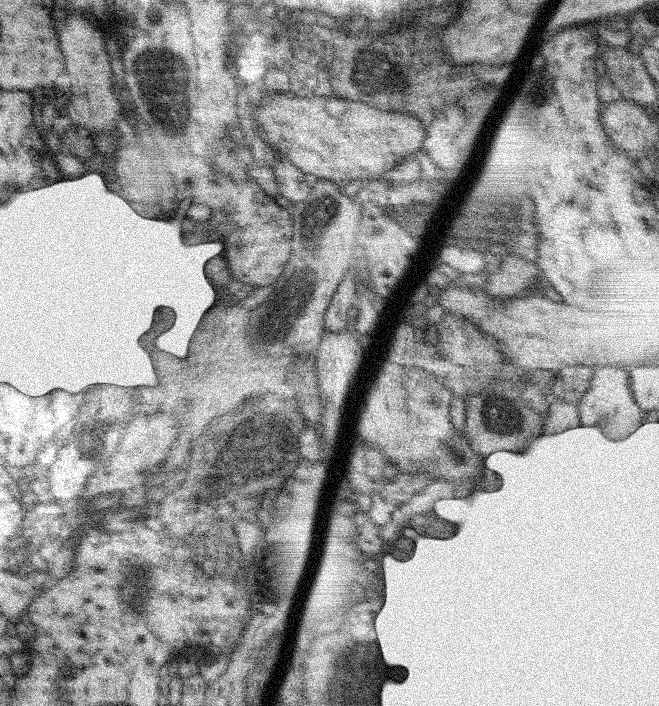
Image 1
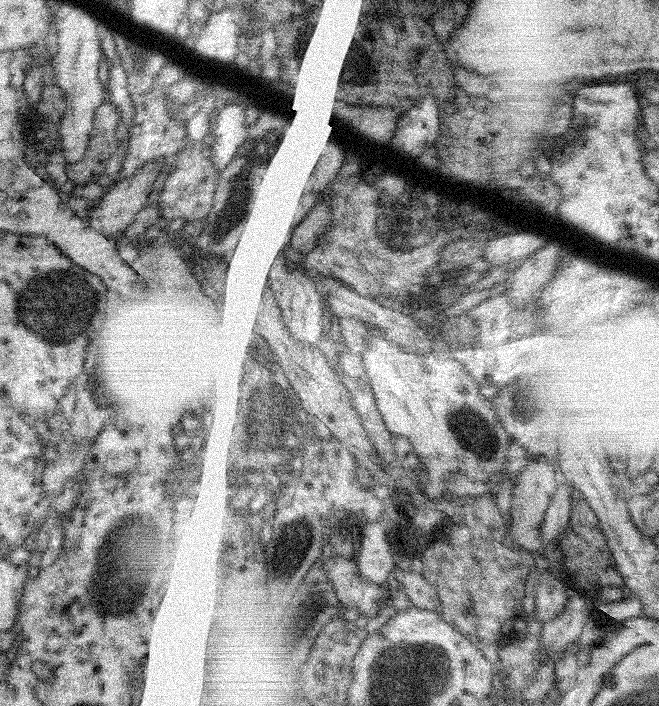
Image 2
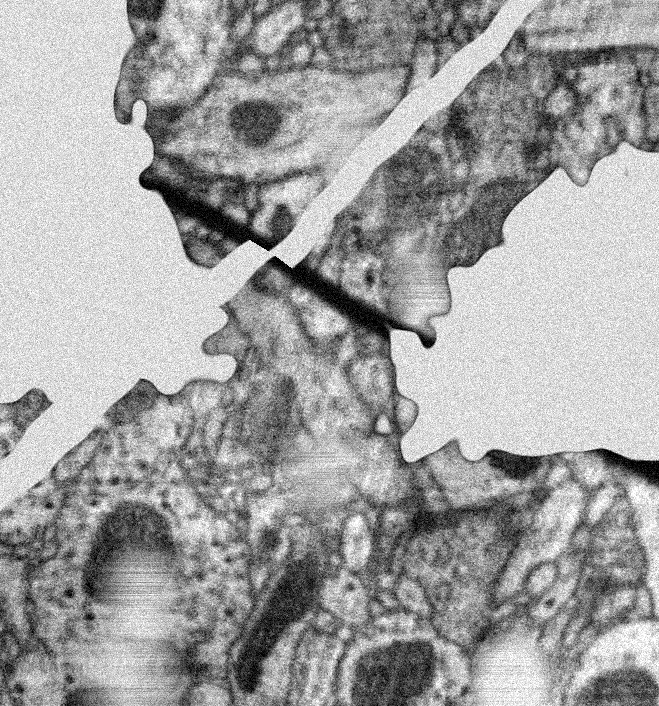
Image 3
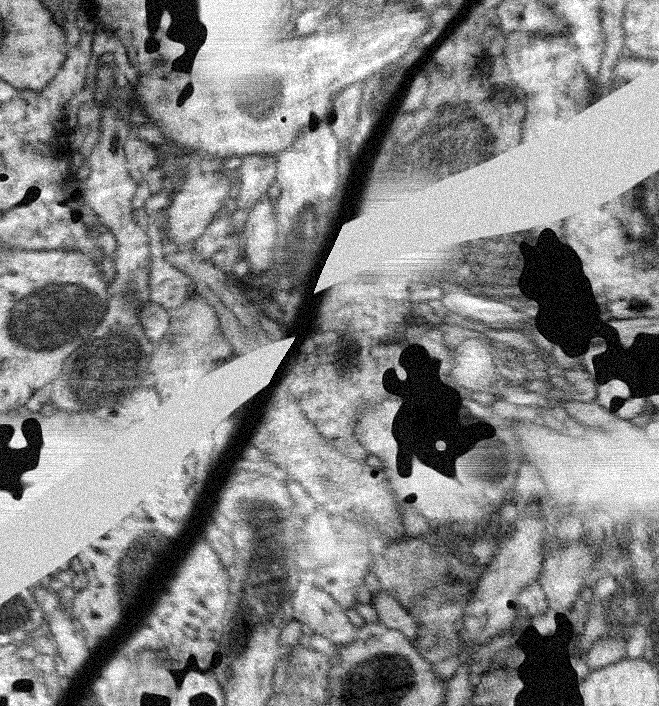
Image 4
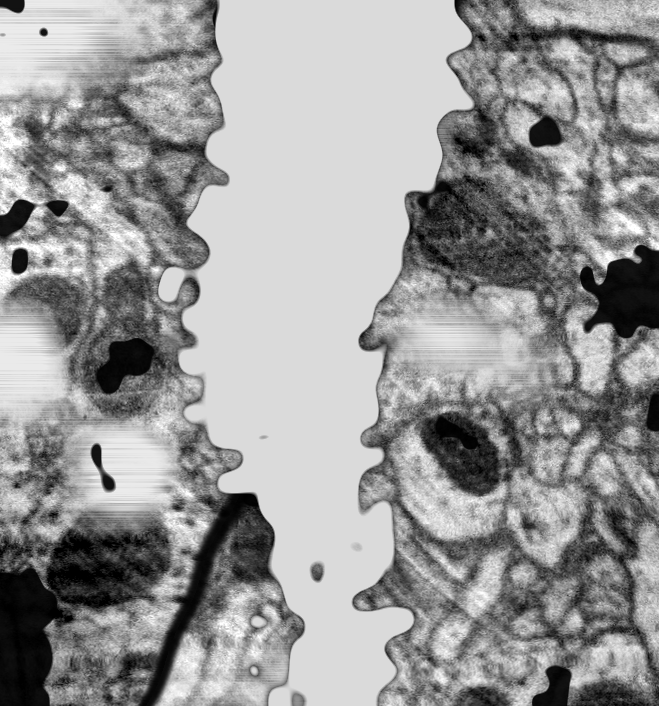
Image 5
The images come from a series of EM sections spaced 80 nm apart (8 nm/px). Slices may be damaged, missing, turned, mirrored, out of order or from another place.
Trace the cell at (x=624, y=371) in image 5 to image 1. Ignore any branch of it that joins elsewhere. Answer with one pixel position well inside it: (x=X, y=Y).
(x=658, y=388)

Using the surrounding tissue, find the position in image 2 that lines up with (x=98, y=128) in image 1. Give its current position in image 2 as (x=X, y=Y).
(x=79, y=88)

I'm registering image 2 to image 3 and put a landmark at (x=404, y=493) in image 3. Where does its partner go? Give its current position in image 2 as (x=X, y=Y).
(x=421, y=505)

